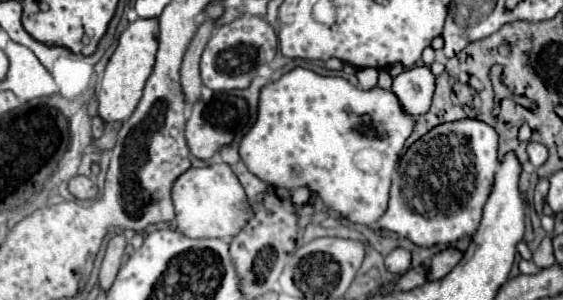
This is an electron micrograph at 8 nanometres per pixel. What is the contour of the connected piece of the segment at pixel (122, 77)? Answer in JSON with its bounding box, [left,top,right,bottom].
[95,19,157,123]

